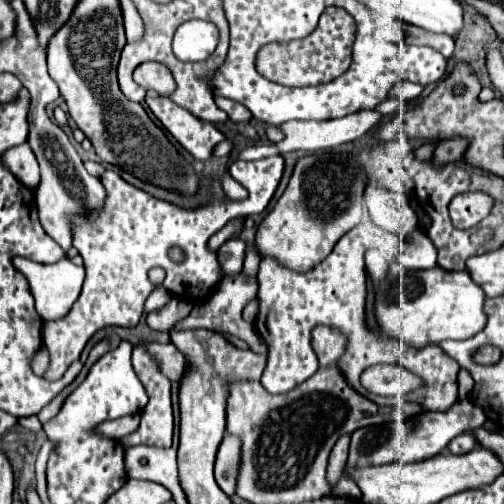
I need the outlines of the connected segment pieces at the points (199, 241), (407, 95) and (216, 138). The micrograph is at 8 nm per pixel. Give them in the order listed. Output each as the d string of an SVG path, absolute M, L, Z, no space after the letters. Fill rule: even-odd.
M277 155L259 161L235 161L235 165L229 167L229 173L249 191L249 197L245 201L217 201L201 209L179 209L167 201L155 199L149 193L125 183L115 171L105 171L101 175L101 183L107 191L103 207L99 207L95 213L69 217L73 245L85 261L87 277L71 311L61 319L47 321L43 325L43 343L51 359L49 371L43 375L47 381L61 379L67 367L79 359L85 343L95 331L107 325L135 327L139 323L143 305L149 293L155 289L155 285L147 279L147 271L151 267L165 269L167 277L163 287L167 287L167 291L179 299L201 303L209 295L211 287L215 287L223 277L217 255L207 249L209 237L215 235L229 219L237 215L261 213L269 205L283 175L283 157ZM171 245L177 245L185 251L187 257L183 263L173 263L169 259L167 251Z
M399 81L399 83L393 85L389 97L395 97L399 101L409 101L409 99L415 99L421 91L423 91L421 85L415 85L415 83L409 83L409 81Z
M147 97L145 103L163 127L199 161L209 159L213 147L225 139L221 131L175 105L169 97Z

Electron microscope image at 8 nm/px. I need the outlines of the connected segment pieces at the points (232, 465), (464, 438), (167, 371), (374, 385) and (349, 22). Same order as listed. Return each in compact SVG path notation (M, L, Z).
M225 435L219 451L217 451L217 459L215 459L215 479L217 485L231 497L235 495L235 483L237 483L237 475L239 475L239 439L235 439L235 435Z
M471 433L457 435L457 437L449 443L449 451L455 453L455 455L463 455L463 453L475 449L475 447L477 447L477 441L475 441L475 437L473 437Z
M143 343L151 355L155 355L155 361L159 363L159 369L163 375L169 377L171 383L179 383L187 369L187 359L183 353L177 351L177 347L171 347L171 343L161 345L161 343Z
M375 365L361 375L361 385L375 395L403 397L421 387L423 381L407 379L407 369L399 365Z
M329 7L320 16L319 25L311 33L311 39L264 46L259 51L259 57L257 57L257 69L263 77L267 77L275 83L281 83L281 85L291 85L291 87L329 83L349 69L353 39L355 39L353 17L345 9Z

